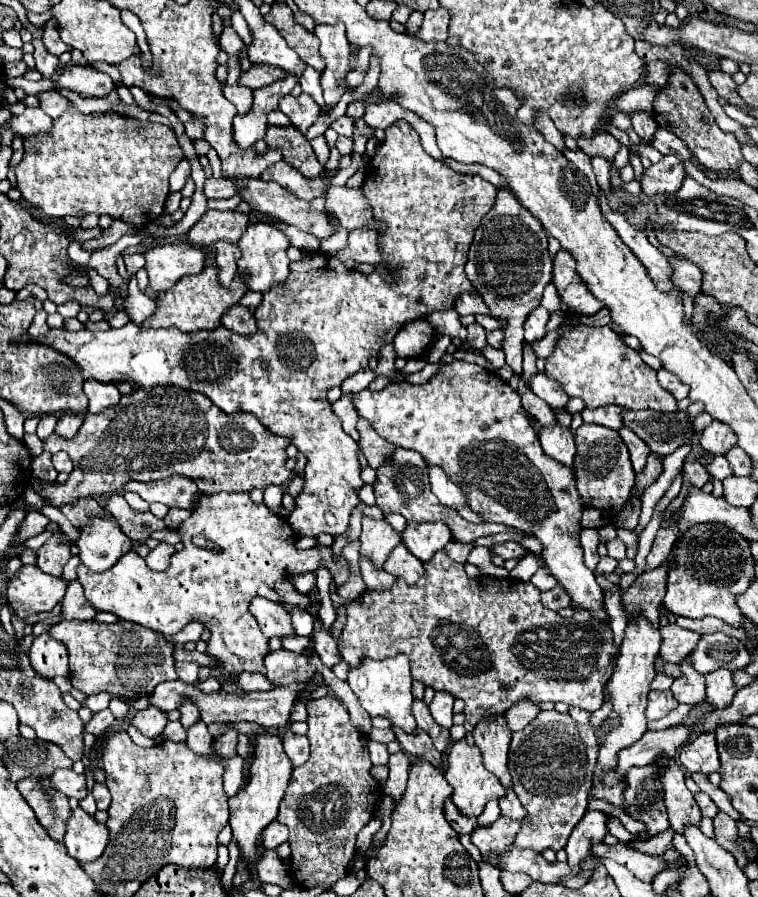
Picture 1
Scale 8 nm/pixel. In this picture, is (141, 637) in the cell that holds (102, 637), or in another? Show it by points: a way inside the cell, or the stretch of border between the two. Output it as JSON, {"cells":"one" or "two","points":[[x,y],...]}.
{"cells":"one","points":[[121,635]]}

